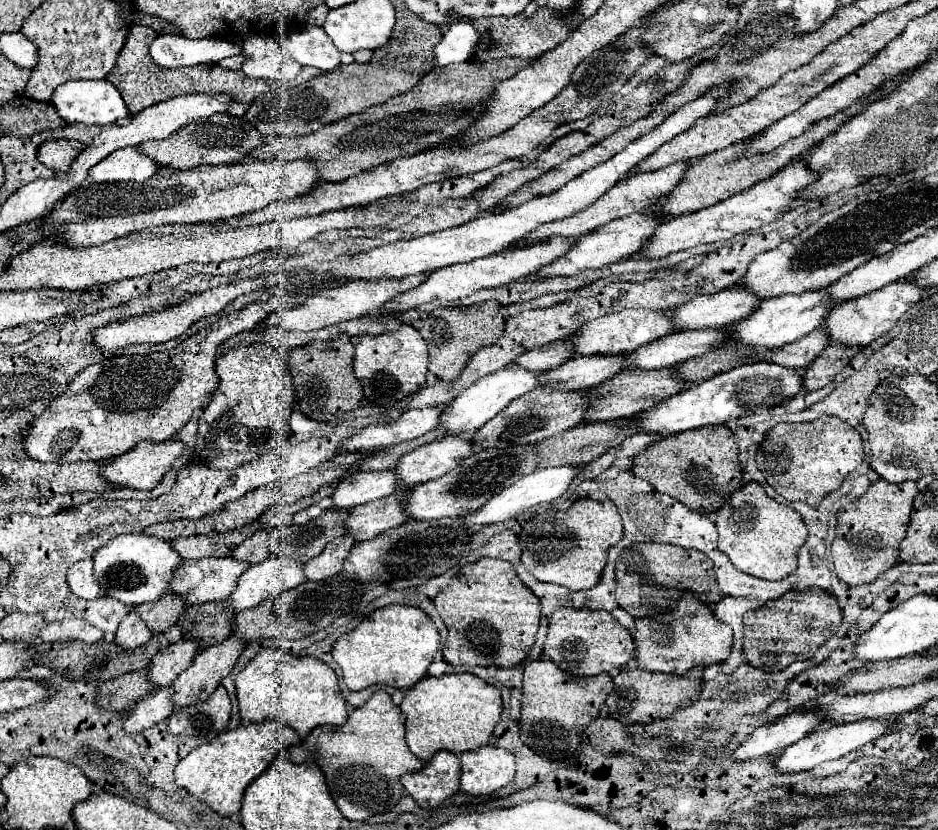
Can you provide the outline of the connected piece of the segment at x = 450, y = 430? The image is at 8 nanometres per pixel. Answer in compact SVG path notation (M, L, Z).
M519 368L497 370L497 372L481 378L479 382L475 382L467 390L463 390L457 398L453 398L447 404L447 408L441 412L437 428L443 430L447 436L467 438L471 432L475 432L485 422L489 422L495 414L499 414L511 400L531 392L533 388L537 388L537 384L539 384L539 374L535 374L535 372L527 372L527 370L519 370Z

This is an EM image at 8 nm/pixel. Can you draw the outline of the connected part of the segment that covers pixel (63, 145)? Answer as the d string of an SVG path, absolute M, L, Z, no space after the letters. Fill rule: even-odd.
M55 140L39 146L39 160L55 172L65 172L73 164L73 158L85 150L85 144L77 140Z

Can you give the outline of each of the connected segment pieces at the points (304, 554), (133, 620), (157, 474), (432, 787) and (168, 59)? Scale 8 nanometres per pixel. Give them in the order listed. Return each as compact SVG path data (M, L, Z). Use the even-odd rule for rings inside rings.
M329 508L321 518L311 520L307 526L293 524L289 528L277 530L277 542L279 542L277 554L305 564L307 560L319 556L327 542L343 536L345 516L347 510Z
M129 612L115 634L115 642L117 646L125 648L125 650L135 650L137 646L143 646L147 640L151 638L151 630L145 626L145 622L141 618L137 618L135 612Z
M167 440L167 442L139 442L133 450L129 450L127 454L121 454L117 458L113 458L109 464L105 464L101 468L101 476L119 484L119 486L127 486L127 488L137 488L137 490L151 490L155 488L163 476L173 468L173 462L177 458L181 458L185 452L185 444L177 442L177 440Z
M439 750L421 770L401 776L401 784L423 808L435 808L459 790L459 756Z
M157 36L151 44L151 58L161 68L185 68L207 62L219 62L227 56L241 54L239 42L203 38L189 40L183 36Z

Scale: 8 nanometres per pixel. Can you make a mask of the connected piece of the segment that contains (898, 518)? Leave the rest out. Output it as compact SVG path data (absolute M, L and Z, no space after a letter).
M877 480L861 498L849 502L837 512L833 562L835 572L843 582L847 582L849 586L859 586L875 580L887 568L897 564L899 542L905 538L915 494L915 482L889 484L885 480Z

